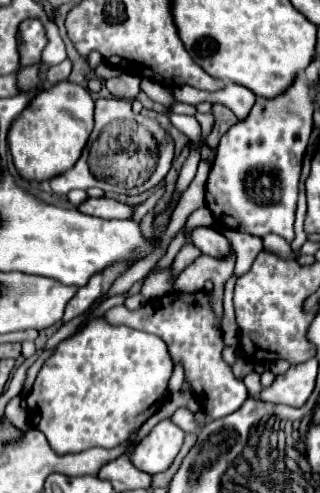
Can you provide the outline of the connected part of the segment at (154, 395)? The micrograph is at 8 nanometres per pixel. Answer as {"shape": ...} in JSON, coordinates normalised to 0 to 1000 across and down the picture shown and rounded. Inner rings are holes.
{"shape":[[[288,645],[244,677],[188,694],[138,734],[100,795],[81,803],[88,836],[169,917],[363,909],[475,844],[450,832],[500,828],[500,815],[525,803],[538,755],[544,734],[506,686]]]}

